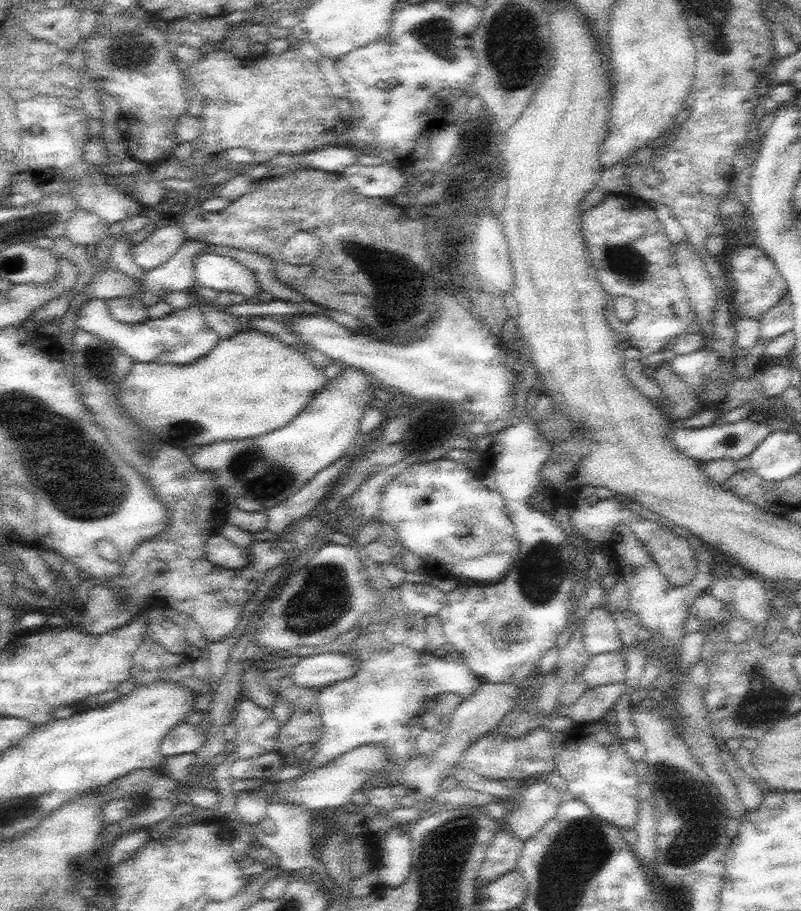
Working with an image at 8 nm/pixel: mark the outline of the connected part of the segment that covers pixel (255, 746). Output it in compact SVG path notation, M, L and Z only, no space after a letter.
M242 698L235 708L230 736L236 744L237 759L256 758L277 750L281 717Z

